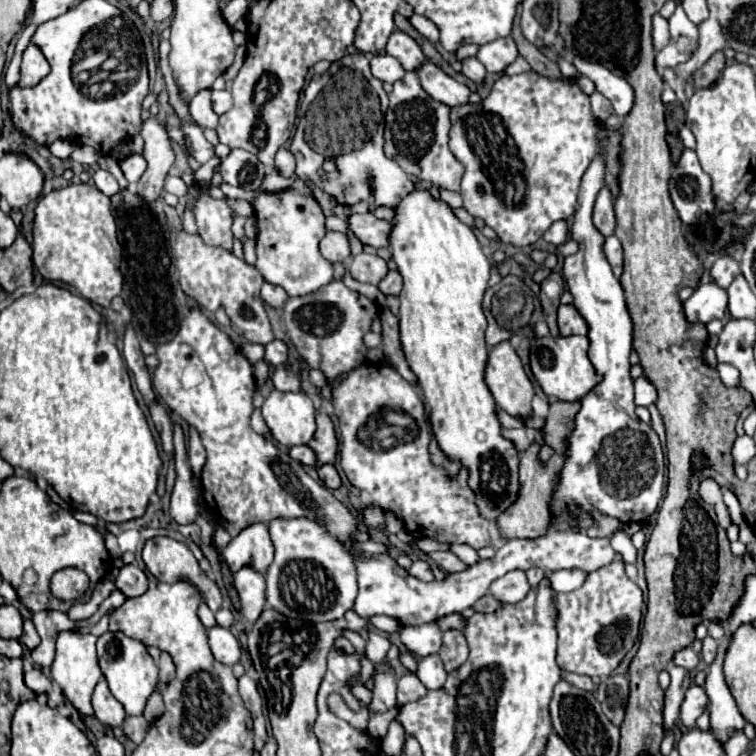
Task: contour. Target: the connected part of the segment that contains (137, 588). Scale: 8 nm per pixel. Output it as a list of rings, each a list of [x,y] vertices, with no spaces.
[[[132,563],[132,565],[124,565],[116,577],[116,587],[126,595],[126,597],[138,597],[142,593],[146,593],[148,589],[148,579],[144,575],[144,571]]]

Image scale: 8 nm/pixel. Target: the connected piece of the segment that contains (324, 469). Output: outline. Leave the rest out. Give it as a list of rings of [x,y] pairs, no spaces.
[[[322,465],[322,467],[318,469],[318,477],[320,477],[320,481],[322,481],[328,489],[336,489],[336,487],[340,485],[340,475],[338,475],[338,471],[336,471],[334,465]]]

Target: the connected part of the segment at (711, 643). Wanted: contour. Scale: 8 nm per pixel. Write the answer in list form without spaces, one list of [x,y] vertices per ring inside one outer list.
[[[710,635],[702,639],[702,657],[704,657],[704,661],[706,661],[708,665],[712,663],[714,655],[716,655],[716,649],[718,649],[718,641],[716,641],[716,639],[712,639]]]

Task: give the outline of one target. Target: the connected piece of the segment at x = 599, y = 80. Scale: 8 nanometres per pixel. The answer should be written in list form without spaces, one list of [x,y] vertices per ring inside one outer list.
[[[574,57],[572,63],[578,69],[578,73],[582,73],[594,81],[596,91],[602,93],[612,103],[616,115],[626,117],[630,113],[632,103],[634,103],[634,93],[624,77],[618,77],[618,75],[610,73],[604,65],[586,61],[582,57]]]

